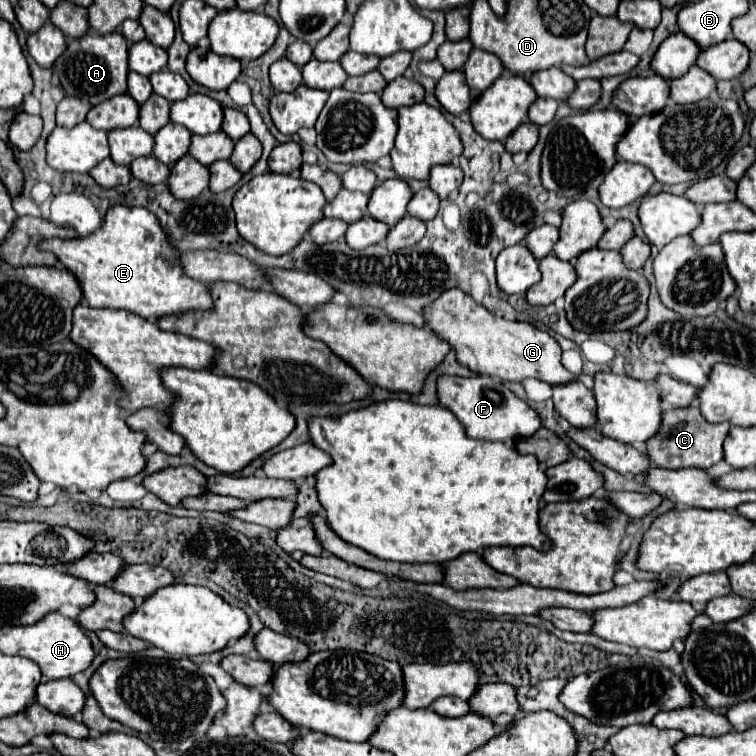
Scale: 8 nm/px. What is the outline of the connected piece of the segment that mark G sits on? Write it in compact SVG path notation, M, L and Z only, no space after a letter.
M452 288L446 290L436 302L432 302L424 316L428 318L428 328L434 330L442 340L446 340L458 354L458 362L468 366L472 372L498 378L502 382L522 382L526 378L538 378L552 386L568 384L580 378L562 366L562 350L558 342L532 324L506 320L488 312L484 306L476 304L466 292Z

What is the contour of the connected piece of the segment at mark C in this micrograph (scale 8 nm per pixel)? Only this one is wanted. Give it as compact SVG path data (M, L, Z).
M692 404L688 408L676 408L676 410L666 410L662 428L660 432L650 438L648 444L648 456L652 464L660 468L710 468L722 460L722 442L728 434L730 426L724 424L710 424L702 418L698 404Z

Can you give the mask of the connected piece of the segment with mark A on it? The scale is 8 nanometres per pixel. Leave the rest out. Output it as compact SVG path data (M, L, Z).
M120 32L114 34L84 34L82 38L68 40L66 50L60 54L58 62L54 62L52 72L58 76L60 86L70 96L76 96L92 106L112 98L114 94L126 92L126 76L128 76L128 44Z

